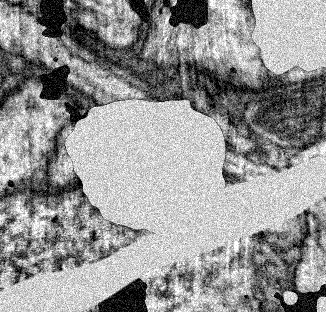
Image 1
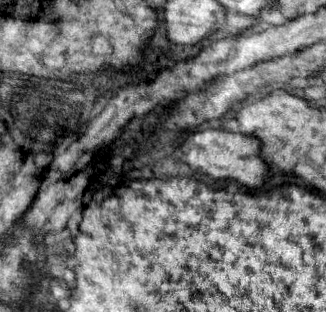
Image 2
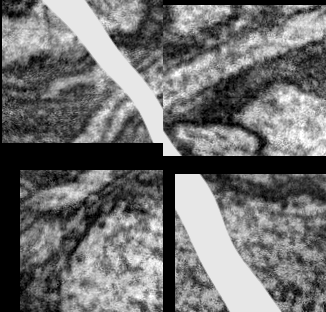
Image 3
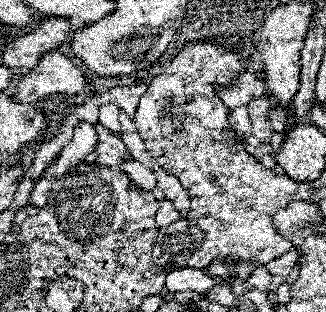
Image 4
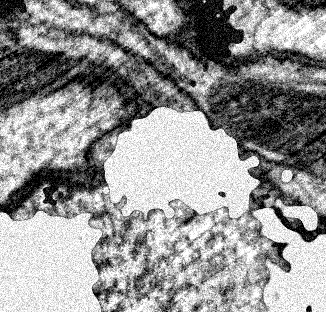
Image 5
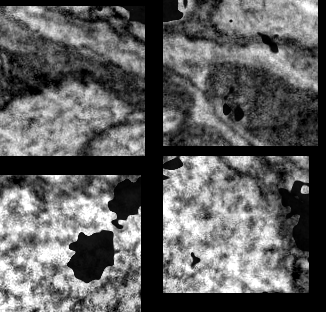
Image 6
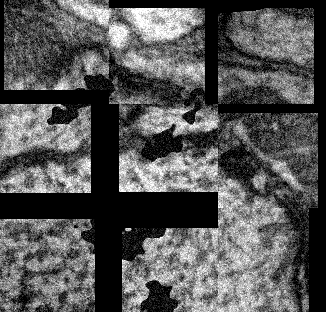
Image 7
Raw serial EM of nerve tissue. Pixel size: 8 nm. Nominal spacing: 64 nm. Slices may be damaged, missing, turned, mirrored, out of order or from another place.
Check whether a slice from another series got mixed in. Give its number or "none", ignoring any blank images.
4

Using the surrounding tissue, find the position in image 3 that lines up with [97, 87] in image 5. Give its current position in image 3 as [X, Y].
[246, 81]

